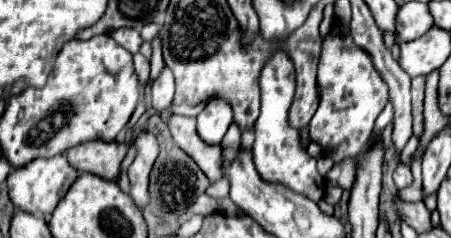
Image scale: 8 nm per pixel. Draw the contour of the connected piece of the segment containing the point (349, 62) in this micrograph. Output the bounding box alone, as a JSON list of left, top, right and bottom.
[310,22,388,162]

